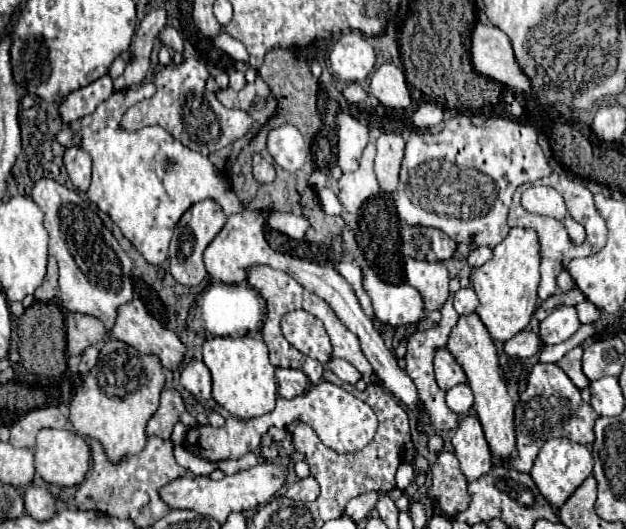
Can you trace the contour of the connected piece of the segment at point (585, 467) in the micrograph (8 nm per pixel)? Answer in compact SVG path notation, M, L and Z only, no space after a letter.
M552 438L548 440L542 450L538 452L534 466L532 466L532 480L538 486L538 490L542 492L542 496L546 500L550 500L550 504L554 508L560 508L568 496L592 474L592 456L588 452L588 448L584 444L578 442L570 442L570 440L562 440L562 438Z

